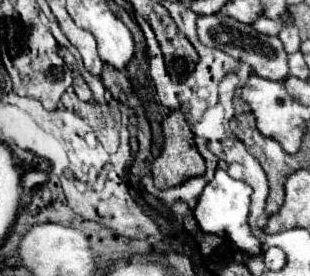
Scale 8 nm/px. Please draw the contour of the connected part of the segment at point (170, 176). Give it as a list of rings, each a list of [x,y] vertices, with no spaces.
[[[171,112],[163,120],[163,136],[163,152],[151,166],[159,190],[179,186],[189,178],[205,174],[205,160],[199,154],[193,132],[181,112]]]

